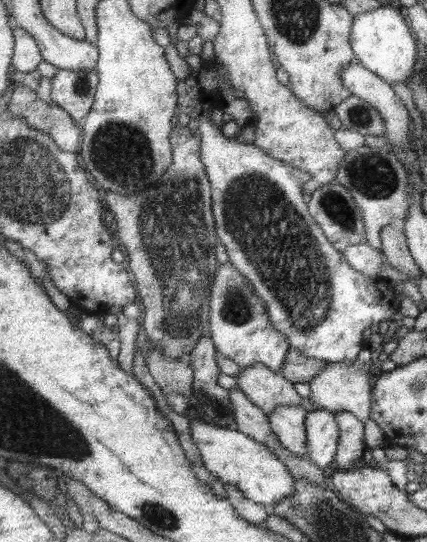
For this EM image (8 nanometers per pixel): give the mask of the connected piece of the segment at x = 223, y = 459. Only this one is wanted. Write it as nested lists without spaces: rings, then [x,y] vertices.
[[[189,420],[189,436],[197,447],[203,467],[223,486],[237,488],[247,499],[270,508],[278,499],[293,492],[294,479],[279,457],[261,443],[239,431]]]

